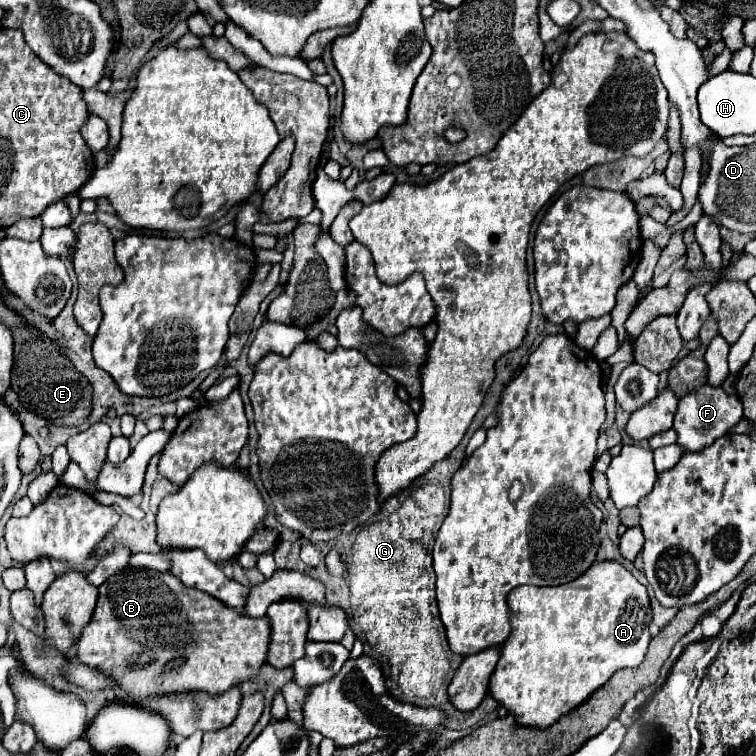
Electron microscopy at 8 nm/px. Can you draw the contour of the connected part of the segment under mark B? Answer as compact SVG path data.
M128 566L112 574L100 586L92 620L78 638L78 660L102 668L102 672L110 672L134 700L182 690L218 694L258 674L260 666L266 664L268 636L270 624L266 618L244 616L222 604L218 598L208 596L198 588L184 586L172 574Z

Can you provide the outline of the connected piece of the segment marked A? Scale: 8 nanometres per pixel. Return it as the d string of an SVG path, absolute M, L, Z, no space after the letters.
M594 562L574 584L564 586L518 586L508 594L512 632L502 644L500 660L490 678L490 696L508 708L522 726L548 728L560 716L572 712L588 696L604 686L616 670L636 668L650 644L648 624L652 620L646 586L642 586L618 562Z

